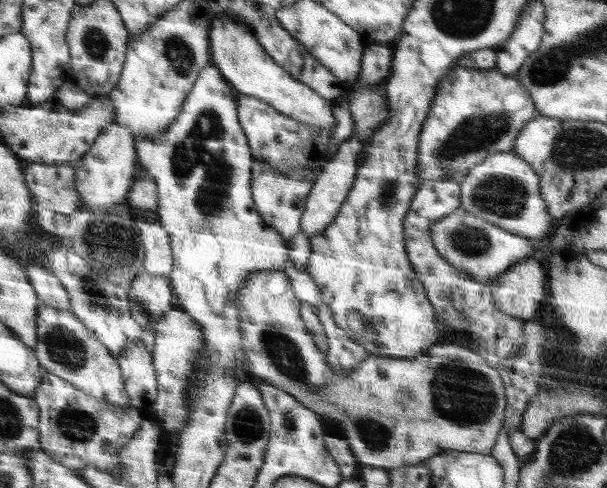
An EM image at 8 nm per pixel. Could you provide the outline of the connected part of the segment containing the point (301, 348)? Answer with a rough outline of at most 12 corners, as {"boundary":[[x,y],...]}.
{"boundary":[[290,276],[239,287],[249,368],[358,463],[491,455],[499,370],[457,343],[336,373]]}

